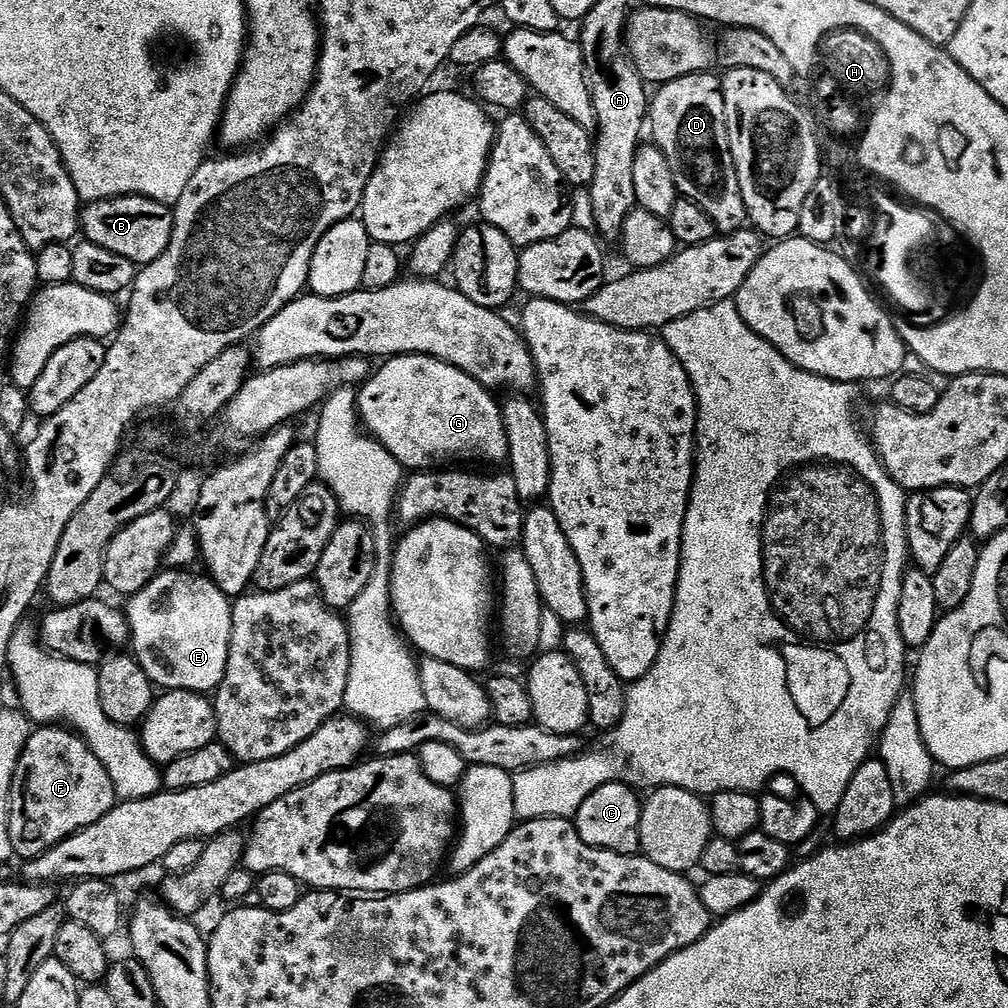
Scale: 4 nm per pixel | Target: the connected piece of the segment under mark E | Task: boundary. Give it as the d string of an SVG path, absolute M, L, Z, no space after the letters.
M161 570L138 594L130 597L126 607L128 629L132 632L130 648L157 689L212 694L226 674L233 601L207 575L195 576L194 573L192 570Z

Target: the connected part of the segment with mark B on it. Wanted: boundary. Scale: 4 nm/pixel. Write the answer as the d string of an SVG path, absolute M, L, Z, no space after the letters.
M119 196L113 200L91 201L81 211L80 226L87 243L122 254L122 258L130 258L132 264L143 266L162 258L170 246L174 218L172 208L162 202L145 196Z

